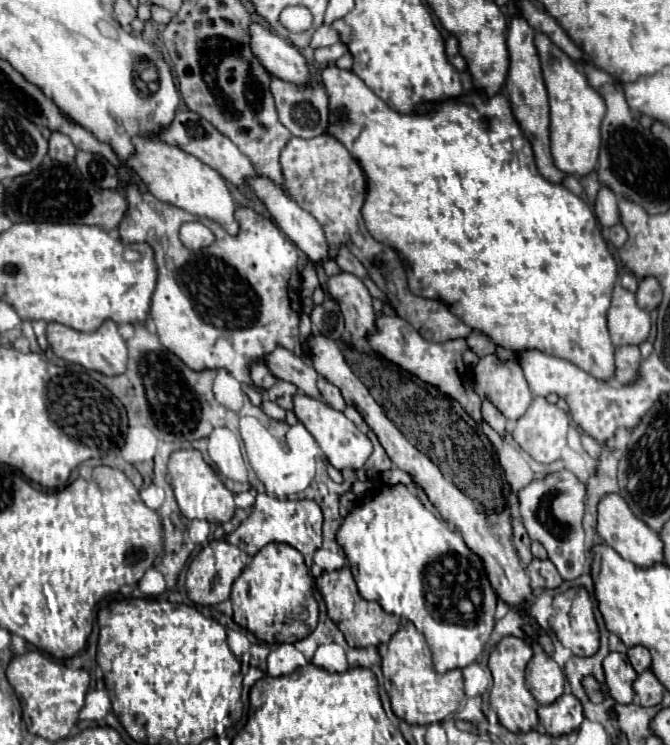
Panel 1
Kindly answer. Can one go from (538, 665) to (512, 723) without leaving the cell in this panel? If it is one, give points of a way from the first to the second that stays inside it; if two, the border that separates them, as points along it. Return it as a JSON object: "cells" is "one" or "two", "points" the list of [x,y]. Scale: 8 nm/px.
{"cells":"two","points":[[525,681],[528,691],[530,691],[530,693],[534,696],[534,699],[536,699],[536,701],[539,703],[539,706]]}

